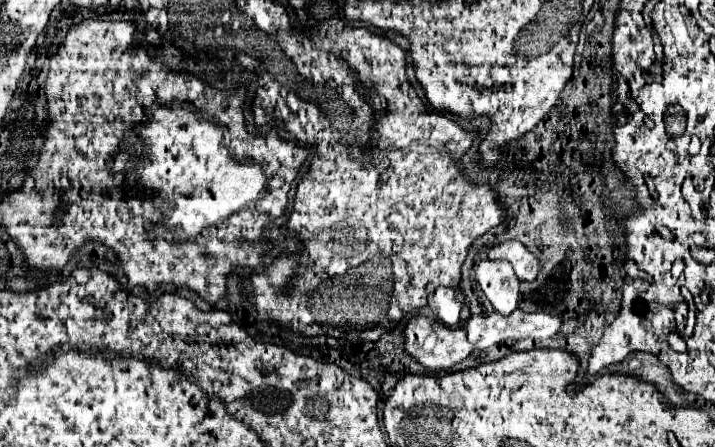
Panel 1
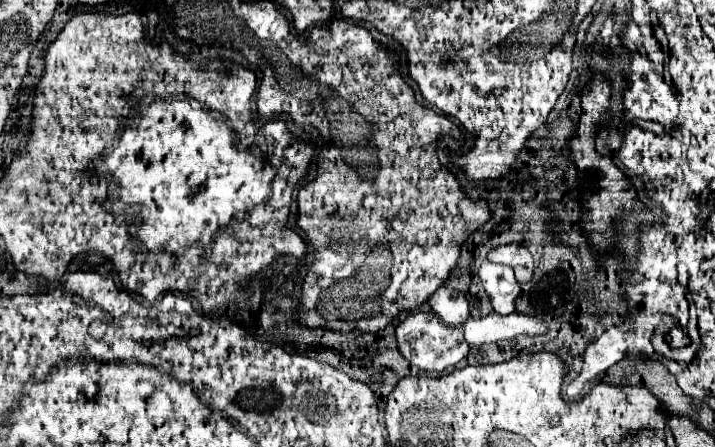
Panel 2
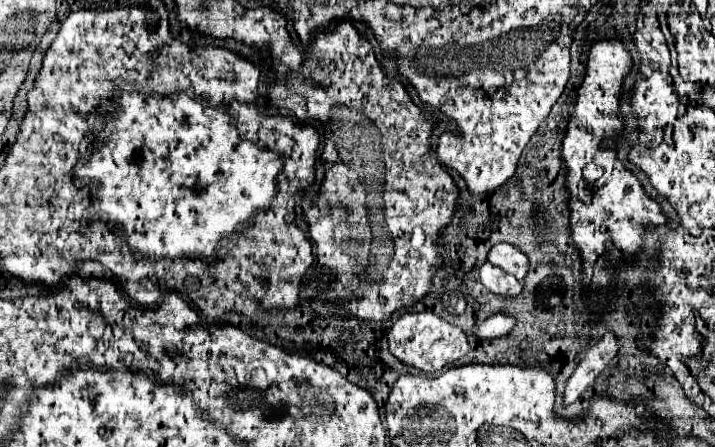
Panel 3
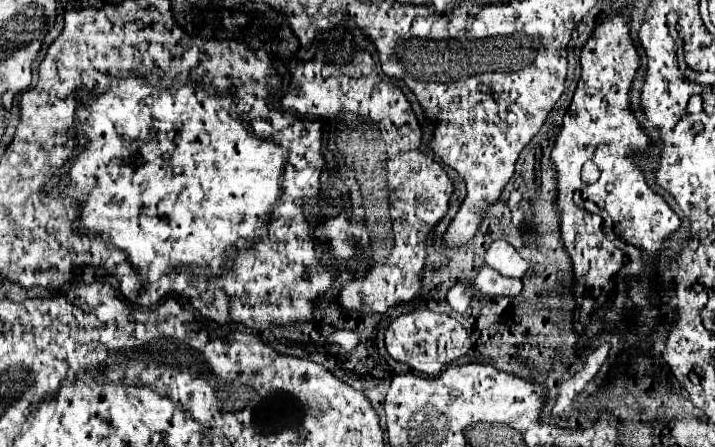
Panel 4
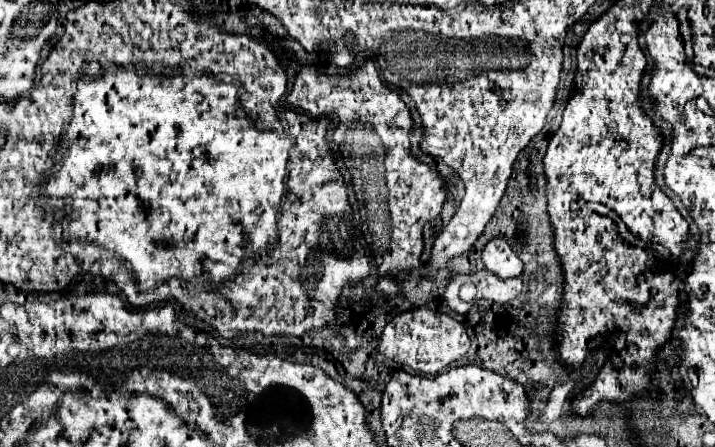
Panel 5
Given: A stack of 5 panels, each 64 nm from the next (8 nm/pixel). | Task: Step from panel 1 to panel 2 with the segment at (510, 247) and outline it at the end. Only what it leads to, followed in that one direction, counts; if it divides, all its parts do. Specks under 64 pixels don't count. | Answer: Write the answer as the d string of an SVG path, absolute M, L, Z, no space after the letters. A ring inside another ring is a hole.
M504 244L504 246L492 248L488 252L488 260L512 266L518 282L530 282L532 278L532 268L534 268L532 254L522 244Z

